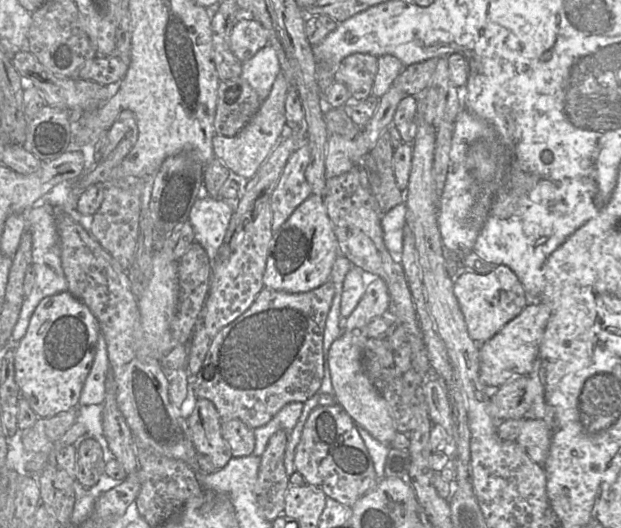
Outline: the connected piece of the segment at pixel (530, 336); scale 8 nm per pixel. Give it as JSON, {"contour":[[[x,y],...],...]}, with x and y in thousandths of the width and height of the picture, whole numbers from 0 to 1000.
{"contour":[[[855,572],[804,629],[771,652],[773,722],[786,733],[805,733],[821,720],[850,712],[865,676],[887,583],[873,572]]]}

